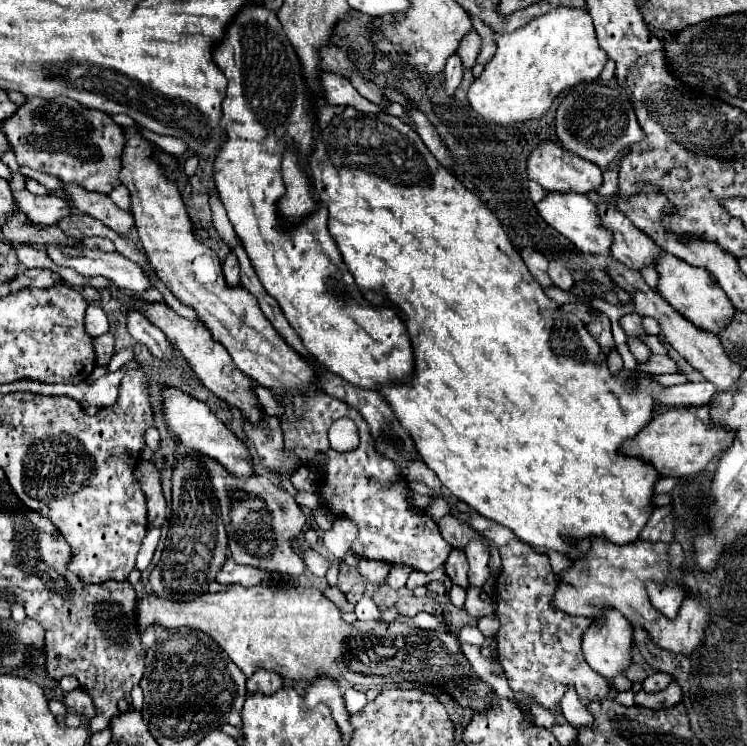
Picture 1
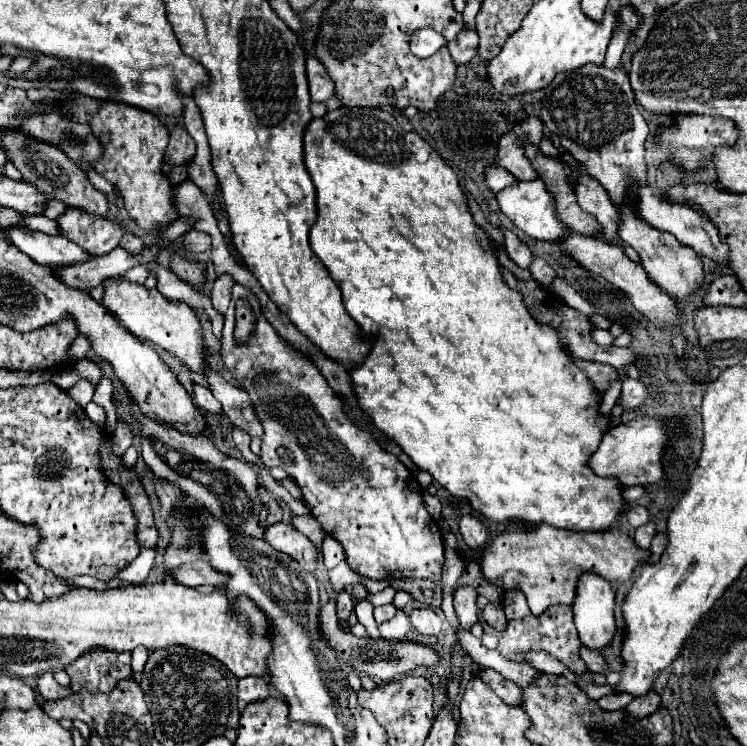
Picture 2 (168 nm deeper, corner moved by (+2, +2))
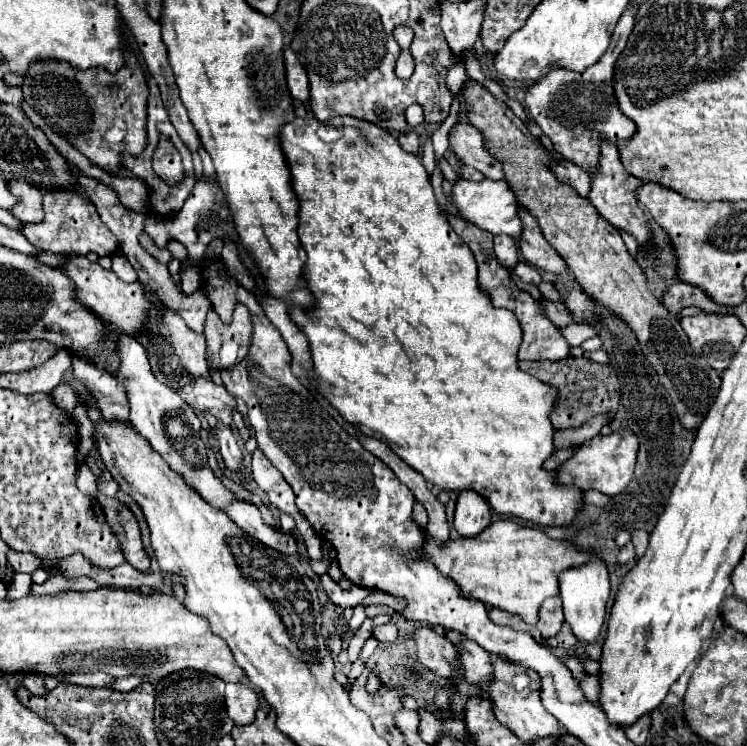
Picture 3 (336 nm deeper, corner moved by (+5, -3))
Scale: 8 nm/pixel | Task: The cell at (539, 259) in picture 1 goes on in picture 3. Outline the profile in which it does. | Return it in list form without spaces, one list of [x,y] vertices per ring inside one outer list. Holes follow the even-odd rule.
[[[496,236],[494,238],[494,256],[496,260],[506,266],[512,268],[518,262],[518,248],[512,236]]]

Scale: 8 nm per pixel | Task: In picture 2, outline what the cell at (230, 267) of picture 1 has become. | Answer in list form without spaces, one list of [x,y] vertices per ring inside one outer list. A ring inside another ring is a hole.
[[[229,273],[225,275],[219,275],[213,283],[213,289],[211,289],[211,301],[213,301],[213,307],[219,309],[221,313],[227,311],[229,307],[229,301],[231,301],[231,289],[233,289],[235,281]]]

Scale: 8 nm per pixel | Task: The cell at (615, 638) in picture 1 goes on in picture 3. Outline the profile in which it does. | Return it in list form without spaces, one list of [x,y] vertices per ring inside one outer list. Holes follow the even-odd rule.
[[[592,558],[582,566],[574,566],[570,570],[564,570],[558,576],[558,582],[560,582],[560,598],[564,602],[564,616],[572,628],[574,636],[582,642],[594,642],[600,634],[602,624],[604,624],[606,602],[610,596],[610,582],[608,582],[606,564],[598,558]]]

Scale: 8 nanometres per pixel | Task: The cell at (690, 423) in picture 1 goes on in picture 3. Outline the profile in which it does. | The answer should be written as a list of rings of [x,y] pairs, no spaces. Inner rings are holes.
[[[618,430],[608,436],[594,436],[592,440],[586,440],[580,448],[574,450],[574,454],[560,464],[556,472],[556,482],[566,486],[576,486],[580,490],[598,490],[606,496],[620,494],[628,482],[632,480],[634,466],[636,466],[636,454],[638,454],[638,438],[630,430]]]

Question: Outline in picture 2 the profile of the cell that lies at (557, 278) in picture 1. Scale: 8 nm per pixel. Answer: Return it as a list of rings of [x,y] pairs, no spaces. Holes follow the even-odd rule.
[[[535,257],[535,261],[531,263],[529,271],[531,271],[533,277],[535,277],[539,283],[543,283],[543,285],[549,285],[549,283],[555,281],[555,273],[553,273],[553,269],[551,269],[543,259],[539,259],[539,257]]]

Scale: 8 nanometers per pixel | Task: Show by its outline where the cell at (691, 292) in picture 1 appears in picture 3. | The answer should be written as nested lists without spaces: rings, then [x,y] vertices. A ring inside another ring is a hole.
[[[602,140],[600,142],[600,160],[598,160],[598,168],[596,172],[592,174],[592,186],[590,186],[590,192],[588,192],[588,200],[590,204],[596,208],[596,212],[606,220],[610,222],[612,226],[620,228],[620,230],[628,230],[630,234],[636,236],[638,240],[638,246],[642,248],[648,248],[650,246],[650,232],[648,232],[648,220],[642,212],[642,208],[638,206],[636,202],[636,186],[640,186],[640,180],[638,178],[632,178],[622,162],[620,162],[620,154],[614,146],[614,142],[608,142],[608,140]]]

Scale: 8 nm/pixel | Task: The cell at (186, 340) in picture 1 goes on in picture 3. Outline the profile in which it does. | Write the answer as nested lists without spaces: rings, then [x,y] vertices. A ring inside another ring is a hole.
[[[68,254],[66,262],[60,266],[60,270],[74,282],[76,300],[82,306],[86,306],[90,312],[94,312],[98,318],[112,322],[118,330],[134,336],[134,332],[140,330],[142,320],[148,318],[146,308],[150,306],[150,302],[138,282],[134,282],[134,284],[122,282],[112,270],[104,270],[98,262],[90,262],[88,258],[84,258],[80,254]]]

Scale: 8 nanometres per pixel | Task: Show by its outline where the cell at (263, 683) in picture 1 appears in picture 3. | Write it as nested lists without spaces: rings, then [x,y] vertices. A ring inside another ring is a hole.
[[[238,682],[238,684],[226,684],[226,712],[234,720],[234,724],[250,724],[254,720],[254,714],[258,710],[258,694]]]

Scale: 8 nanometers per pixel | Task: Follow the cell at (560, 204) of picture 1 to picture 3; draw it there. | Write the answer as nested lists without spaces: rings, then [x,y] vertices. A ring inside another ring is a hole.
[[[458,180],[452,188],[452,204],[456,206],[460,218],[464,222],[470,222],[474,226],[478,226],[480,230],[486,230],[494,236],[498,234],[508,234],[512,238],[520,236],[520,218],[518,218],[518,198],[516,194],[512,194],[510,186],[504,180],[480,180],[480,182],[468,182],[468,180]]]

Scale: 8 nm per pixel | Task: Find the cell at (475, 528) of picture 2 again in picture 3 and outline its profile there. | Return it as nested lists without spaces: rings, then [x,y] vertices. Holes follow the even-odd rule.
[[[464,490],[458,494],[456,512],[454,512],[454,528],[460,536],[472,538],[480,534],[492,522],[490,504],[476,492]]]

